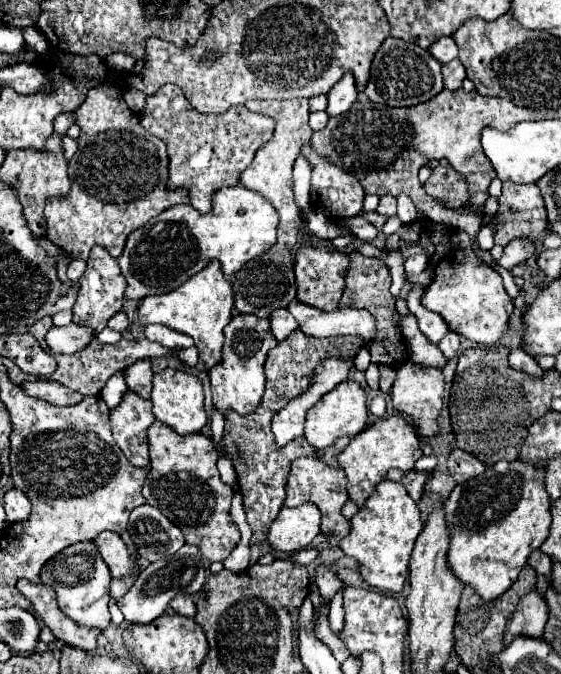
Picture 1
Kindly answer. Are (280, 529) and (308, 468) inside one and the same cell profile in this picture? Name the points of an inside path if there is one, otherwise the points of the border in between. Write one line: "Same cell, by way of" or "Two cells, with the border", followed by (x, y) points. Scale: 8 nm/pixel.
Two cells, with the border (284, 505), (294, 508), (303, 505), (305, 502), (313, 502), (319, 508), (322, 516), (320, 525), (322, 531)

